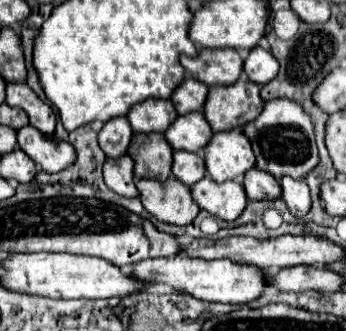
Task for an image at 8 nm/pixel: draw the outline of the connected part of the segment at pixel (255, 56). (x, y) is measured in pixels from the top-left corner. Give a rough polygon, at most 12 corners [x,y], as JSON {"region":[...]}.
{"region":[[262,47],[244,61],[248,79],[266,85],[276,77],[278,61]]}

